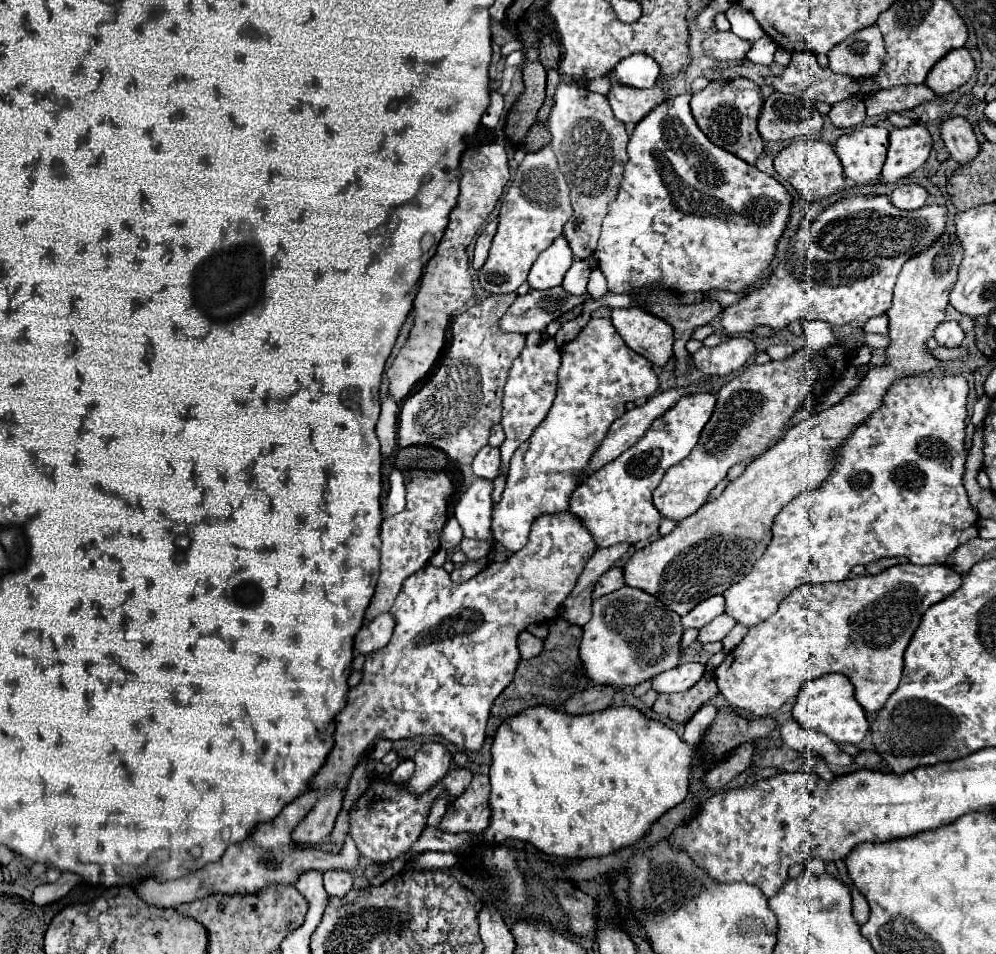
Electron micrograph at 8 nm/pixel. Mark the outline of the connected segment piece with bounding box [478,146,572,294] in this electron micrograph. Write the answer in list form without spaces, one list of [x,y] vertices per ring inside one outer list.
[[[544,146],[538,152],[526,154],[524,162],[516,170],[516,176],[502,198],[498,214],[498,232],[494,236],[490,256],[486,264],[478,270],[480,286],[488,292],[516,292],[516,288],[526,282],[528,270],[538,254],[552,244],[556,236],[562,234],[564,224],[572,216],[572,206],[568,198],[568,184],[558,172],[558,162],[552,146]]]

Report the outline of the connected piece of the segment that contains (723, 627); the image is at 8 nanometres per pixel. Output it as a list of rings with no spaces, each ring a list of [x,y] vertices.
[[[720,614],[720,616],[716,616],[710,624],[706,624],[704,628],[700,628],[700,634],[698,634],[698,644],[700,646],[704,646],[704,644],[708,644],[708,642],[718,642],[718,640],[722,640],[734,626],[736,626],[738,622],[732,618],[732,616],[728,616],[728,614]]]

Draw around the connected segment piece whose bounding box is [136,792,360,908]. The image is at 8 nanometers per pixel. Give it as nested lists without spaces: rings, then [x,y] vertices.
[[[306,792],[296,802],[288,804],[282,814],[268,822],[260,824],[254,834],[244,840],[244,844],[232,846],[216,864],[206,864],[204,868],[172,882],[144,880],[144,884],[136,886],[136,892],[152,904],[162,908],[174,908],[180,902],[192,902],[208,896],[208,892],[258,892],[268,884],[294,884],[298,876],[306,870],[356,870],[360,864],[360,854],[356,852],[355,842],[346,836],[344,848],[340,852],[324,852],[320,848],[296,848],[292,844],[291,833],[302,818],[314,808],[318,800],[318,792]]]

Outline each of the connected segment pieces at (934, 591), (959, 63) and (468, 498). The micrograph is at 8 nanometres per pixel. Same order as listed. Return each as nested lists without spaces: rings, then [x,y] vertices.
[[[896,564],[876,576],[864,574],[832,584],[800,586],[798,592],[792,592],[780,602],[778,612],[774,612],[768,620],[752,626],[744,640],[728,654],[726,662],[716,668],[720,694],[734,708],[744,708],[756,716],[768,716],[774,714],[788,698],[796,698],[798,690],[806,682],[830,672],[840,672],[854,684],[856,700],[860,706],[866,712],[878,712],[888,696],[898,688],[904,650],[916,632],[924,612],[956,592],[960,584],[962,574],[946,564]]]
[[[958,48],[948,52],[934,64],[932,72],[928,72],[926,86],[930,86],[936,94],[946,96],[962,84],[966,84],[972,78],[974,70],[976,64],[970,52],[966,48]]]
[[[476,478],[472,486],[460,496],[456,504],[456,520],[460,522],[466,538],[478,538],[492,542],[490,514],[492,514],[492,480]]]

